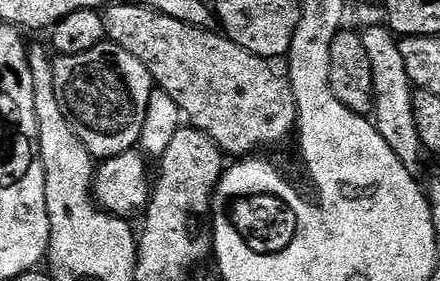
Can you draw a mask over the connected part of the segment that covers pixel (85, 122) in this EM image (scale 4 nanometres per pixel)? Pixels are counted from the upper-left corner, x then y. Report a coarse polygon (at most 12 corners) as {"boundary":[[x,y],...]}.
{"boundary":[[103,41],[60,55],[58,105],[92,156],[139,144],[154,84]]}

